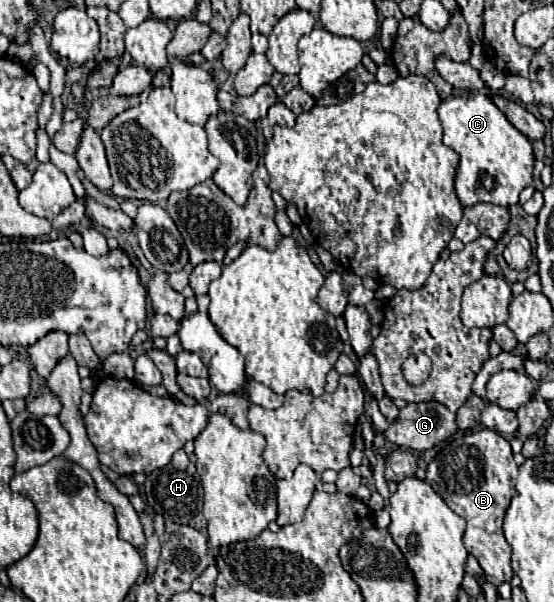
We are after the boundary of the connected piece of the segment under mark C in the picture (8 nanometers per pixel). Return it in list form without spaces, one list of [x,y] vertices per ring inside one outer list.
[[[476,90],[442,100],[438,116],[444,128],[442,142],[460,154],[454,186],[462,206],[472,206],[476,202],[498,206],[518,204],[518,194],[526,186],[532,186],[534,154],[530,140],[506,120],[486,94]]]

